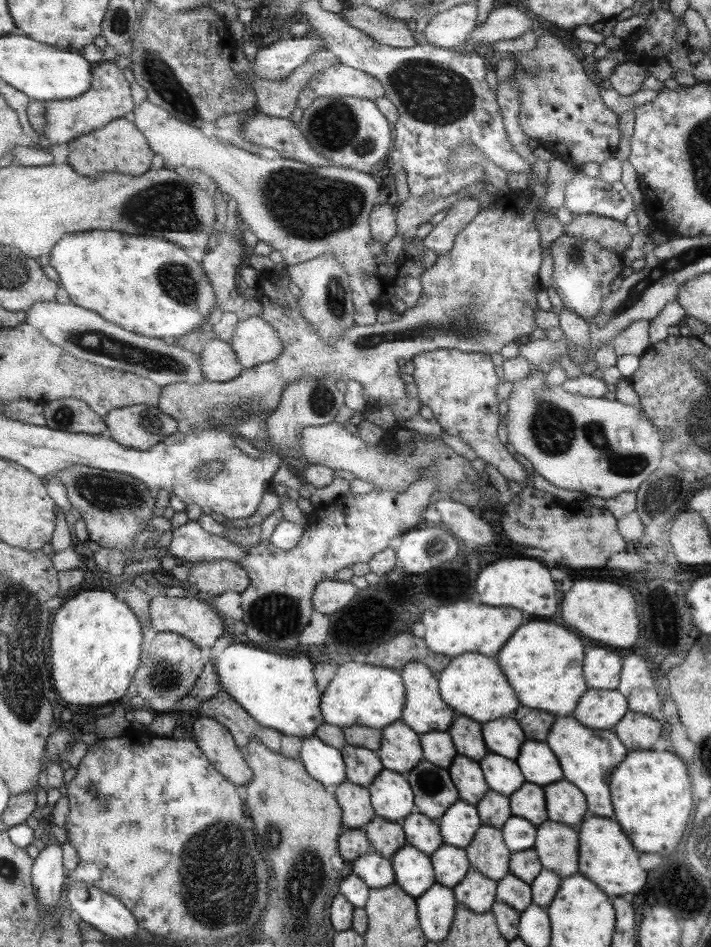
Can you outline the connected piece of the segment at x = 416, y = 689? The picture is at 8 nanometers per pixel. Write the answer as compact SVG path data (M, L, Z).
M415 661L408 662L403 667L402 676L407 688L406 706L402 720L420 734L449 729L456 715L442 698L439 676L435 675L434 671L431 672L429 666Z

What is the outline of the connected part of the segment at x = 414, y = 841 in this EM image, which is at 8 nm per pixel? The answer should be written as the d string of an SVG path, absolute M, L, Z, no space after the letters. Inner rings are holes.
M415 812L407 816L403 828L408 844L428 855L435 854L445 841L439 822L422 813Z

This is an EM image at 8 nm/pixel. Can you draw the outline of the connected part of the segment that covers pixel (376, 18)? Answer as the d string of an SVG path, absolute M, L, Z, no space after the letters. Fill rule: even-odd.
M344 6L341 16L351 26L366 32L377 42L400 49L417 46L417 38L411 23L391 18L367 6Z

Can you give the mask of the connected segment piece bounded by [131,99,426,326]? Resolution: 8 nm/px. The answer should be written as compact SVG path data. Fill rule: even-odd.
M148 99L136 107L131 118L147 137L155 154L161 155L170 168L183 172L191 168L199 168L220 187L225 198L235 199L238 204L237 215L246 227L274 250L280 250L288 267L315 260L325 253L335 253L339 264L343 264L343 268L347 270L353 286L355 325L369 326L377 323L379 308L389 308L393 297L404 300L408 308L414 307L419 302L423 294L423 272L426 270L421 263L424 240L419 240L412 235L408 236L398 260L390 266L387 265L385 245L373 239L370 224L374 204L379 202L379 197L383 194L379 190L379 182L368 172L335 165L314 167L285 156L279 159L261 158L243 147L206 135L199 127L175 118L170 111L149 102Z

